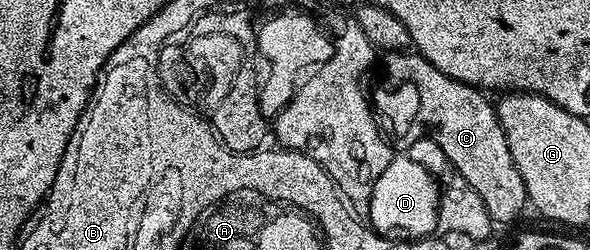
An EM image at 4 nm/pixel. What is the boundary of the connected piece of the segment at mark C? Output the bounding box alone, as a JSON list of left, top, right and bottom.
[369,51,529,226]

